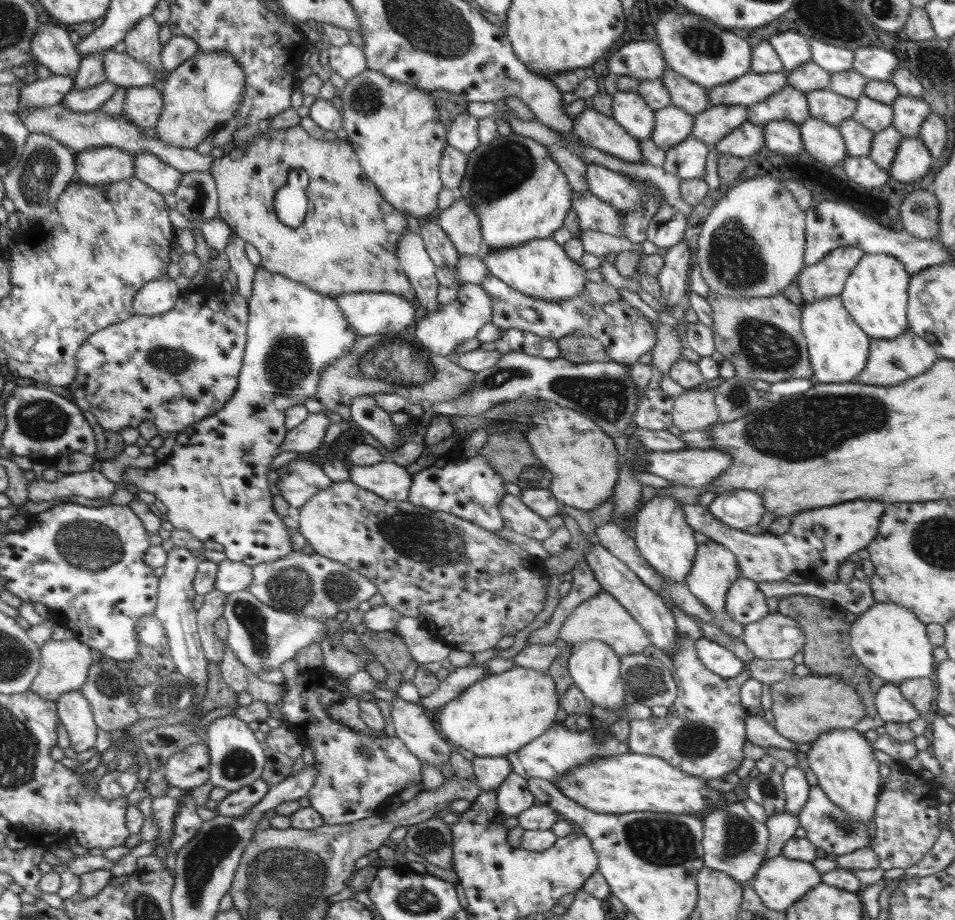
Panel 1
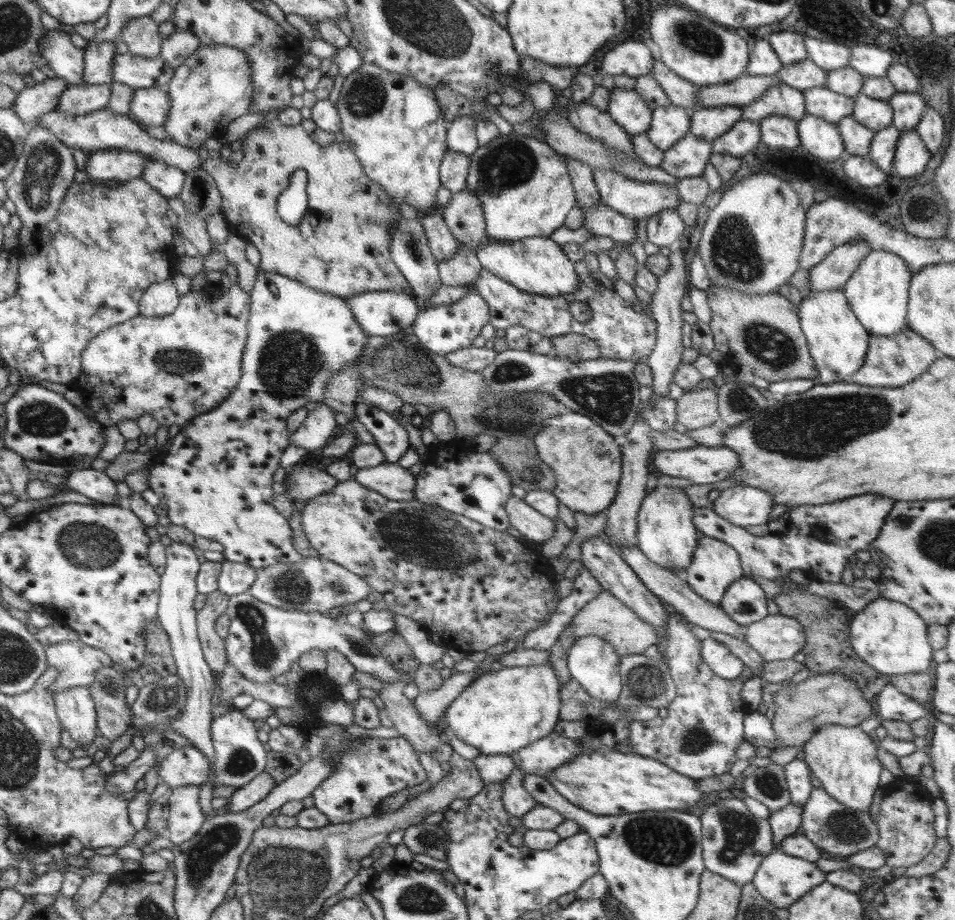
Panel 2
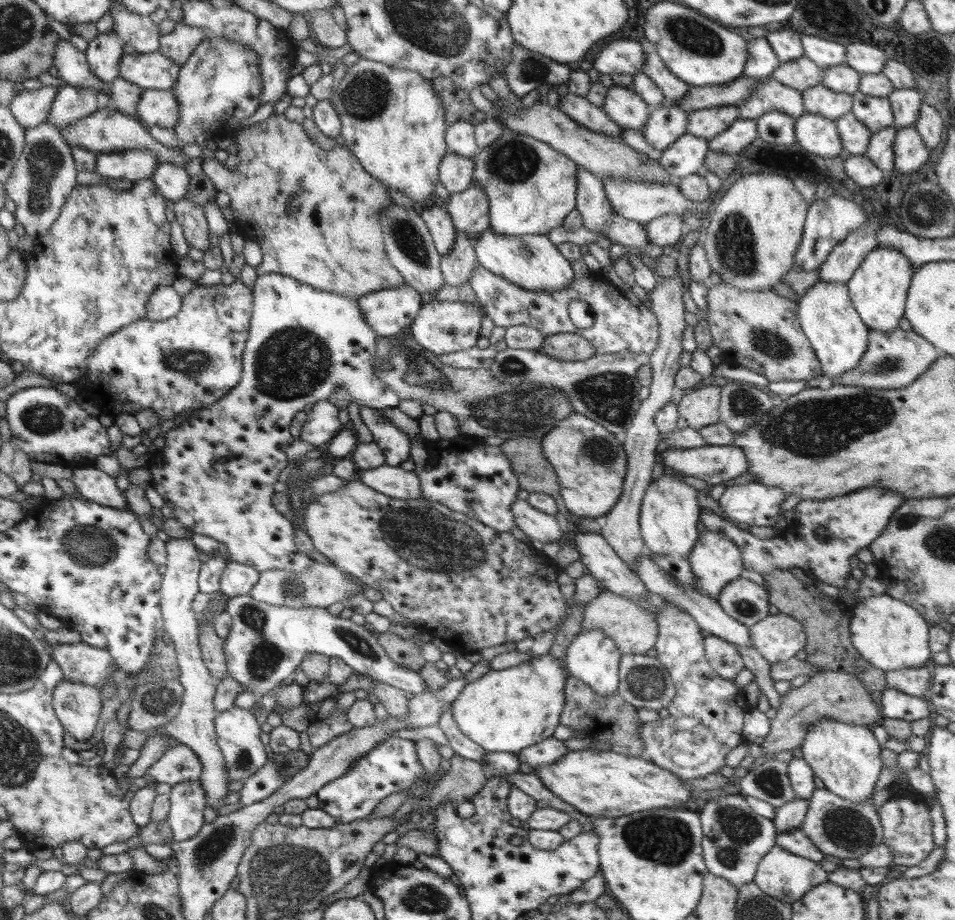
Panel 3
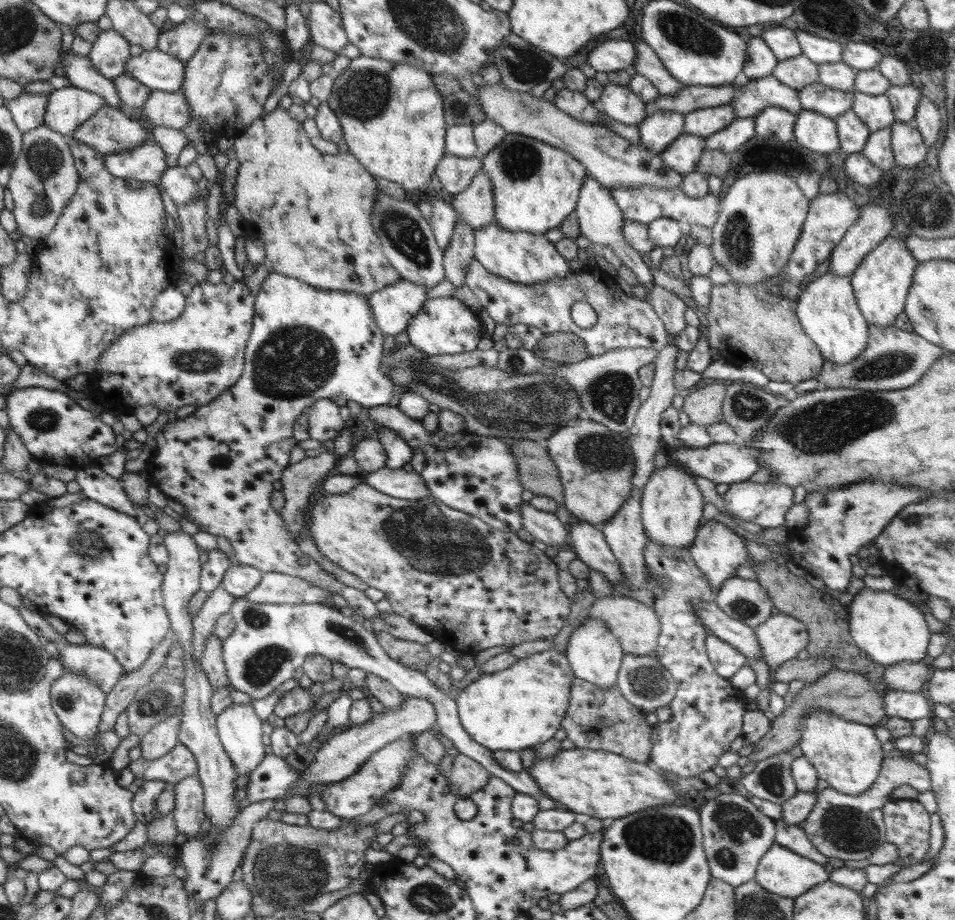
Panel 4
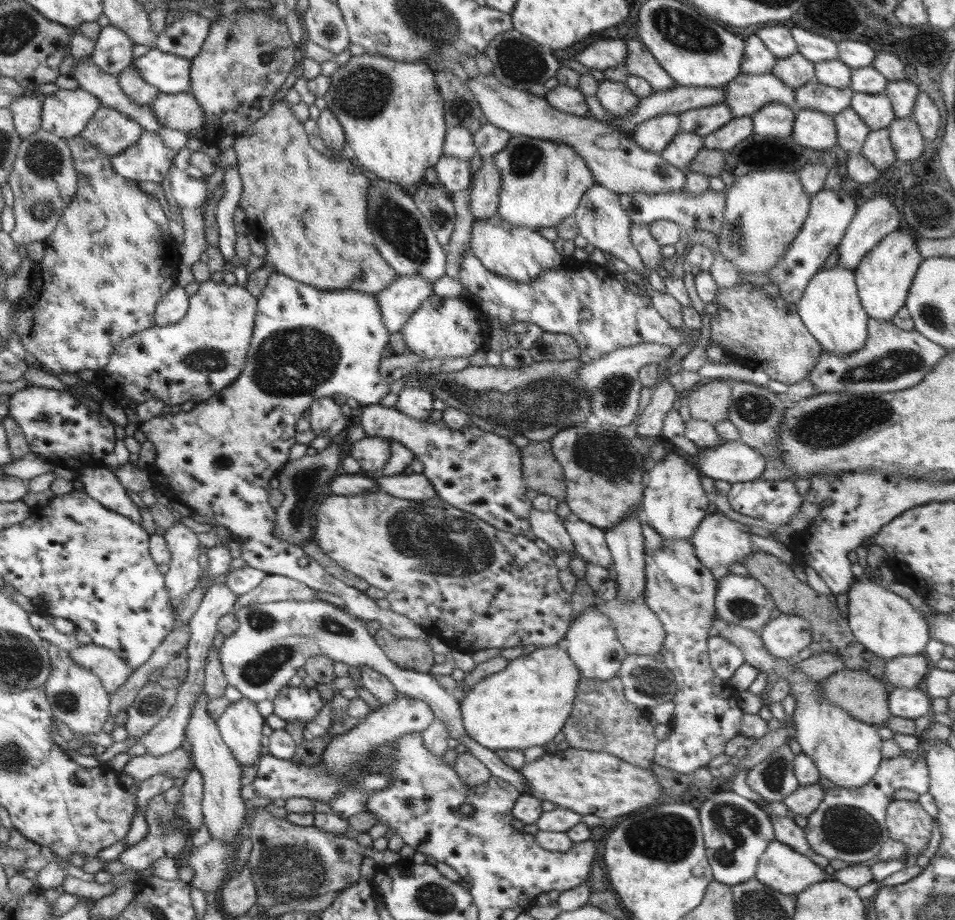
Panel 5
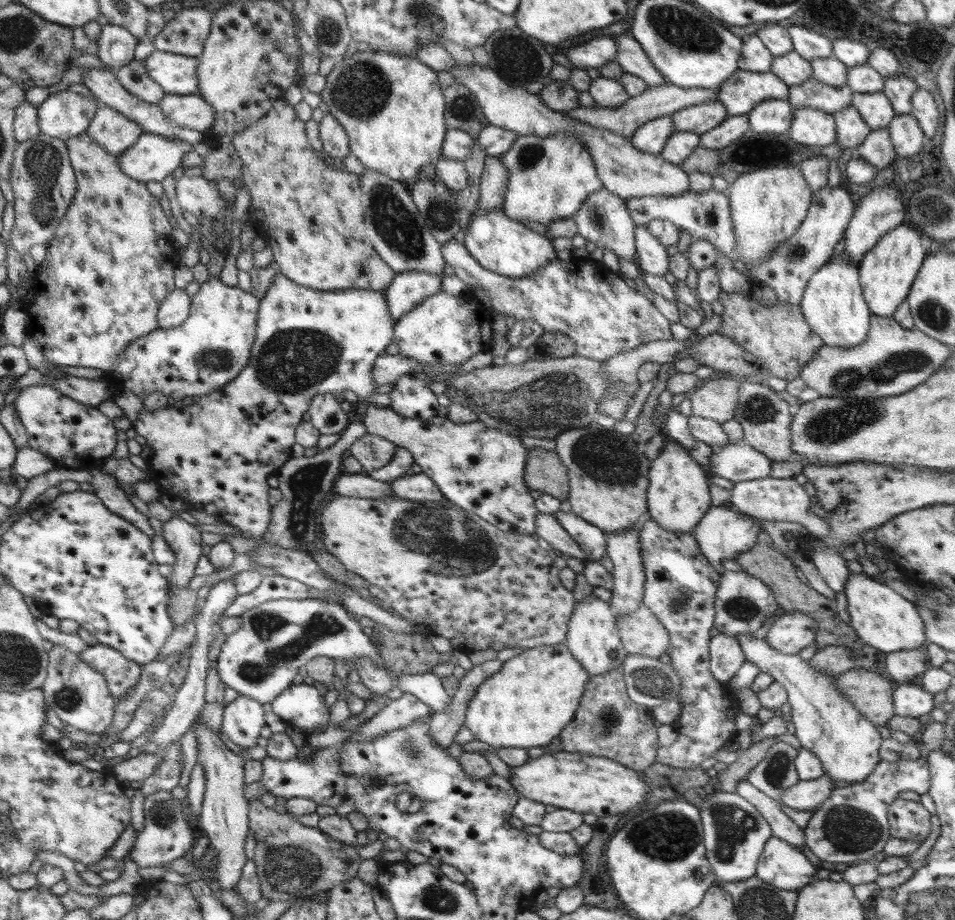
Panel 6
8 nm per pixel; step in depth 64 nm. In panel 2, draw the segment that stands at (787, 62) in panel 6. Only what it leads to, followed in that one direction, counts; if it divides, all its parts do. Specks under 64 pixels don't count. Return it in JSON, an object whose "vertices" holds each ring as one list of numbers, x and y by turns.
{"vertices":[[809,58,792,66,783,65,775,76,780,77,783,84,801,91,826,86,828,80,828,72,819,68]]}

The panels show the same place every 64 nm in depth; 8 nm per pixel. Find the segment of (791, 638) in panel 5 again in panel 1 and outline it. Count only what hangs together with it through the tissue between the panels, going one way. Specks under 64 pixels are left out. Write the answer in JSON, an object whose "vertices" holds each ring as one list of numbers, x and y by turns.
{"vertices":[[778,612,744,625,741,639,756,658,763,660,792,659,805,644,798,622]]}

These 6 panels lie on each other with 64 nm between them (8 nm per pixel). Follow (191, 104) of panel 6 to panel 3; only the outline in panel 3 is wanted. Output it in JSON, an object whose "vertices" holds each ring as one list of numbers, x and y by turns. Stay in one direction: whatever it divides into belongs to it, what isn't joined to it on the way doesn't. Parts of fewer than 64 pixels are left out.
{"vertices":[[143,89,136,114,138,120,148,128,158,125,172,129,178,122,178,102,172,91]]}

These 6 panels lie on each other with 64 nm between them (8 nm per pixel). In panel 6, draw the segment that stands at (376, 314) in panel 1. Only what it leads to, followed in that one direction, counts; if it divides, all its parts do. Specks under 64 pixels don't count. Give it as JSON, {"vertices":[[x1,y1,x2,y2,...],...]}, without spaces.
{"vertices":[[418,271,395,273,392,282,384,290,393,326,425,298,442,292,442,277]]}

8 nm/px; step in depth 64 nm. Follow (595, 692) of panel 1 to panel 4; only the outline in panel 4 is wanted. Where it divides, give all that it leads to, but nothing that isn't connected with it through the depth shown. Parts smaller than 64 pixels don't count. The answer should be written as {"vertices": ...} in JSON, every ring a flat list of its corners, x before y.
{"vertices":[[587,617,570,635,566,650,566,658,576,678,588,681,591,685,610,688,617,684,617,674,624,653,619,640,608,630,606,624,598,619]]}

